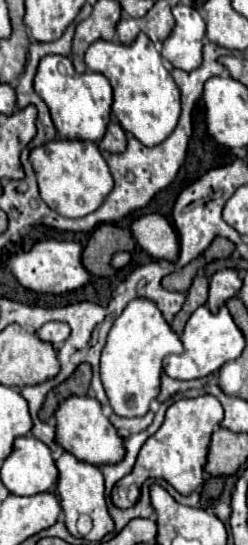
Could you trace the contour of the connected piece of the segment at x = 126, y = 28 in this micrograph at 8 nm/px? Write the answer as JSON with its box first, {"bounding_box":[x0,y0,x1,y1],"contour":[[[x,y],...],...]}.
{"bounding_box":[117,18,139,44],"contour":[[[123,18],[121,22],[119,22],[119,26],[117,26],[117,40],[121,42],[121,44],[131,44],[135,38],[137,38],[137,34],[139,34],[139,26],[137,26],[137,20],[133,20],[133,18]]]}

